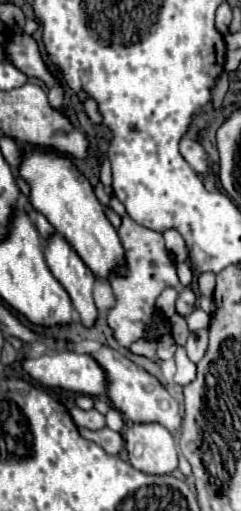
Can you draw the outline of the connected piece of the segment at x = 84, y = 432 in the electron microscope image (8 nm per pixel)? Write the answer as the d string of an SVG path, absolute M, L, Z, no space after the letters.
M80 427L80 435L82 435L84 439L88 439L88 441L98 443L98 445L100 445L106 453L110 453L110 455L118 455L120 449L122 449L122 445L124 445L122 435L116 433L116 431L112 431L112 429L108 429L108 427L98 429L98 431L90 431L90 429Z

